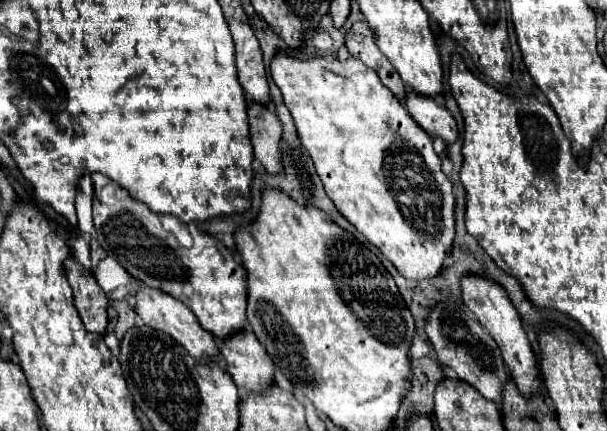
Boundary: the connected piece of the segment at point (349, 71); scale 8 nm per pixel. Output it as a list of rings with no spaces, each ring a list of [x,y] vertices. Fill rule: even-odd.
[[[278,52],[276,58],[270,64],[272,70],[272,78],[276,82],[276,86],[280,88],[284,102],[296,122],[298,128],[298,136],[302,146],[310,152],[314,166],[318,170],[318,176],[326,188],[326,194],[332,198],[334,206],[340,210],[340,214],[370,242],[374,244],[394,266],[396,270],[408,278],[408,280],[428,280],[440,274],[440,270],[444,268],[446,258],[450,256],[452,250],[452,242],[456,236],[456,226],[454,226],[454,192],[452,192],[452,182],[446,178],[446,174],[440,170],[440,156],[434,152],[432,148],[432,138],[412,120],[412,116],[408,114],[408,110],[394,98],[394,94],[390,94],[390,90],[386,90],[386,86],[382,86],[378,74],[374,74],[374,70],[366,68],[362,62],[358,62],[358,58],[348,58],[346,62],[340,62],[336,58],[298,58],[298,56],[288,56],[286,52]]]

